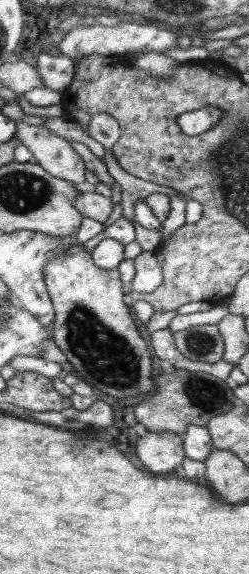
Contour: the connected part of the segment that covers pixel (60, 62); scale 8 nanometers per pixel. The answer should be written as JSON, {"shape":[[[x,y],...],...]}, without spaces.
{"shape":[[[41,52],[38,57],[37,72],[42,85],[53,91],[67,89],[75,77],[75,65],[67,55],[60,59],[52,59],[48,53]]]}

